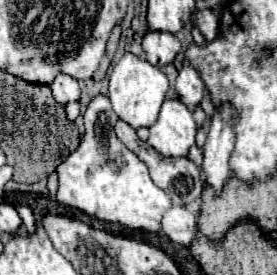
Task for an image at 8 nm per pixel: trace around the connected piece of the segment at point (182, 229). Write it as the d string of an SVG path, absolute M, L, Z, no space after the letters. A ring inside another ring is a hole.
M176 206L170 208L164 216L162 216L162 232L178 244L188 246L194 240L198 228L198 212L190 212L184 206Z

